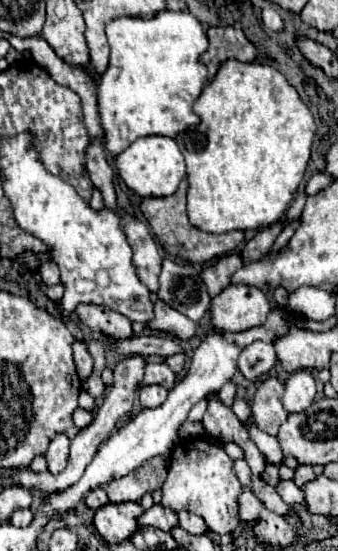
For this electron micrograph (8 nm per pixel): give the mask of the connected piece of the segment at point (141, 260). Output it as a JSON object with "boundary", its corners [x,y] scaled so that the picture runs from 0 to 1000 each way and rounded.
{"boundary":[[[367,387],[355,394],[355,408],[361,408],[361,419],[379,434],[379,445],[391,448],[391,477],[396,477],[396,488],[402,488],[402,503],[444,525],[444,528],[467,528],[467,492],[479,485],[479,466],[467,459],[467,448],[438,419],[438,412]]]}

